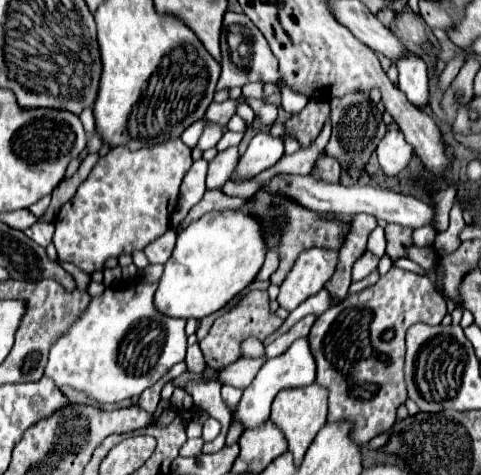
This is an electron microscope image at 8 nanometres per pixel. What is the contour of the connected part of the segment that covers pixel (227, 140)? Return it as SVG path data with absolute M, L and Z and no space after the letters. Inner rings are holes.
M226 131L223 137L220 139L216 148L218 151L224 151L226 148L232 145L239 145L243 138L243 133L234 133L231 131Z

